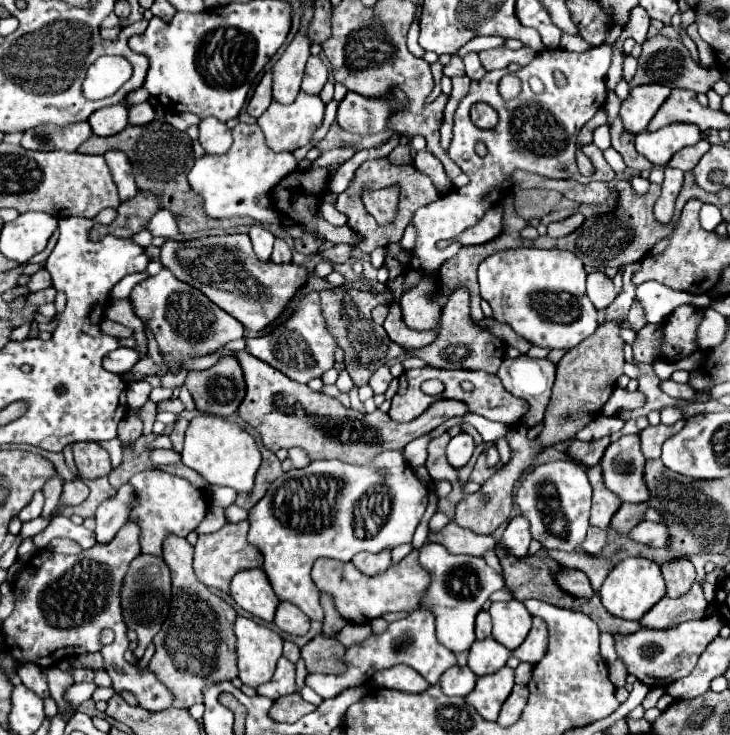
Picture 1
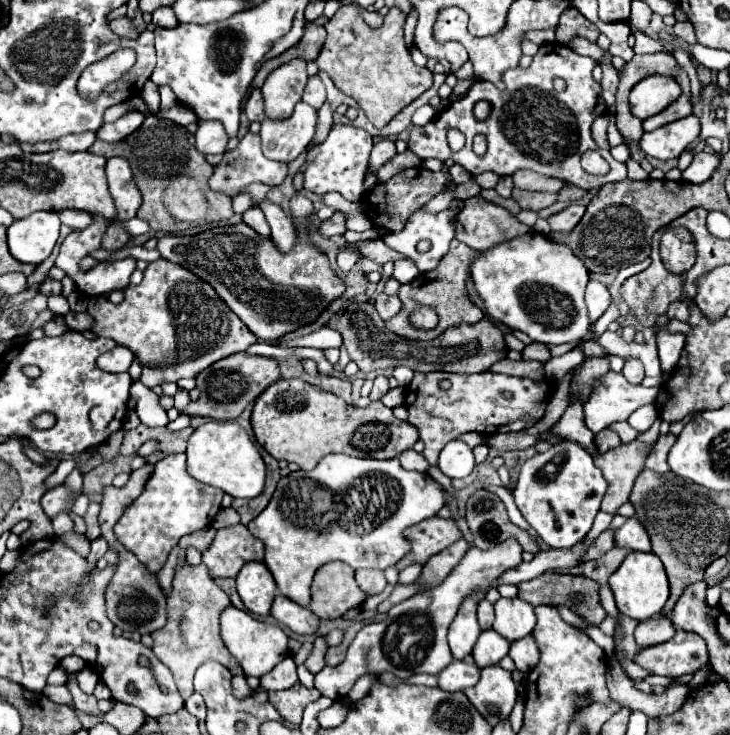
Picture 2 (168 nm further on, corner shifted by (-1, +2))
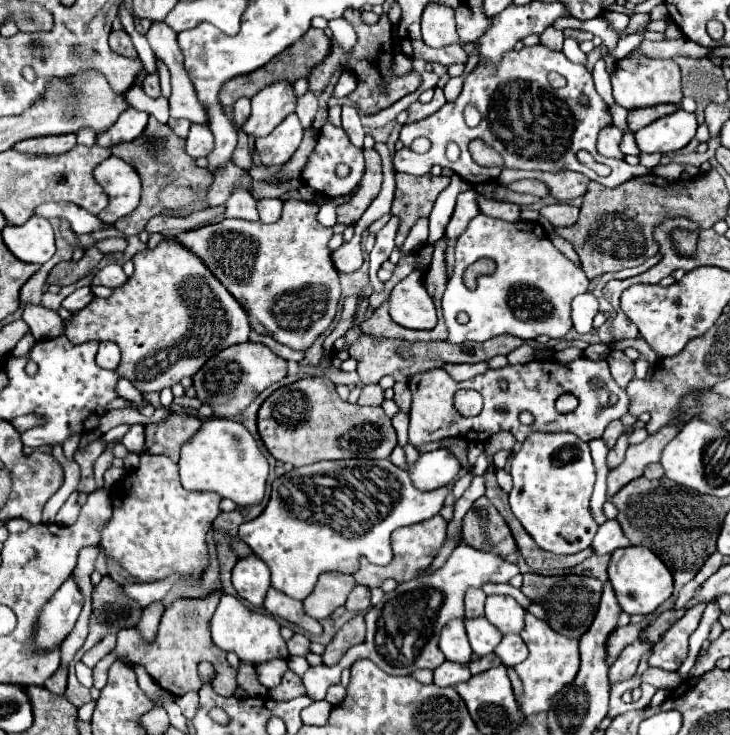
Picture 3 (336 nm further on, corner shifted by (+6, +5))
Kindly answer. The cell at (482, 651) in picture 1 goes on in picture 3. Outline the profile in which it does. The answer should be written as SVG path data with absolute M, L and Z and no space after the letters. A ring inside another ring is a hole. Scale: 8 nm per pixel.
M483 616L465 620L465 628L467 628L467 636L471 642L473 654L479 658L491 654L503 638L503 634L495 626L491 626Z

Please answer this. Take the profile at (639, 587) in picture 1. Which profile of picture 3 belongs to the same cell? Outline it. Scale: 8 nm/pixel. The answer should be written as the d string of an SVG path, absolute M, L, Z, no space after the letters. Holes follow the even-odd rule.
M629 546L629 548L619 548L611 554L609 562L609 582L615 590L617 602L623 612L627 614L651 614L659 604L663 604L671 592L673 592L673 578L667 570L667 566L645 546Z

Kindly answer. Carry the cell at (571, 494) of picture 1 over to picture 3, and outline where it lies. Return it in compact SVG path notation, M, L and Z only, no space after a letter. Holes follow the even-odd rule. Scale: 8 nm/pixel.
M569 432L531 434L511 458L511 476L511 510L537 546L553 554L575 554L591 546L597 532L597 522L589 512L595 468L587 442Z

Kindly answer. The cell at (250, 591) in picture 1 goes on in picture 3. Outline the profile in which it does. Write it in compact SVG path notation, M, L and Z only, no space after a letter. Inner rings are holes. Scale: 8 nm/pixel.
M249 554L247 558L239 558L233 568L233 586L241 598L245 598L253 606L263 606L265 594L269 590L269 568L267 564Z

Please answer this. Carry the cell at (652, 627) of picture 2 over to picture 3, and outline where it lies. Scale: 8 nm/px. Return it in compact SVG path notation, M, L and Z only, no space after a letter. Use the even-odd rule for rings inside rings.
M635 640L633 644L625 646L623 652L619 654L619 658L615 660L615 664L609 668L609 682L615 684L619 680L625 680L625 678L633 676L641 656L651 652L653 646L655 646L655 642L647 642L647 640Z

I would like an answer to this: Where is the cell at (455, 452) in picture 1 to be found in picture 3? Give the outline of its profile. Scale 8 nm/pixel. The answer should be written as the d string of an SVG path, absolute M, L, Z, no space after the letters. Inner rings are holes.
M447 448L425 452L413 466L409 466L413 484L419 490L433 490L439 486L447 486L459 476L459 472L461 462Z

